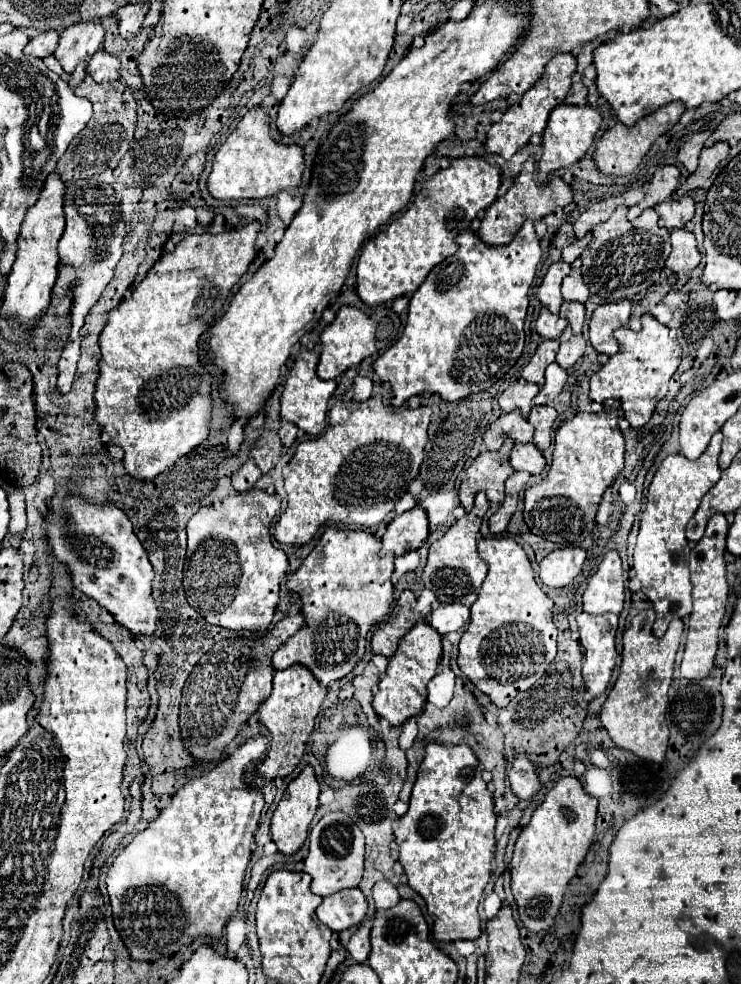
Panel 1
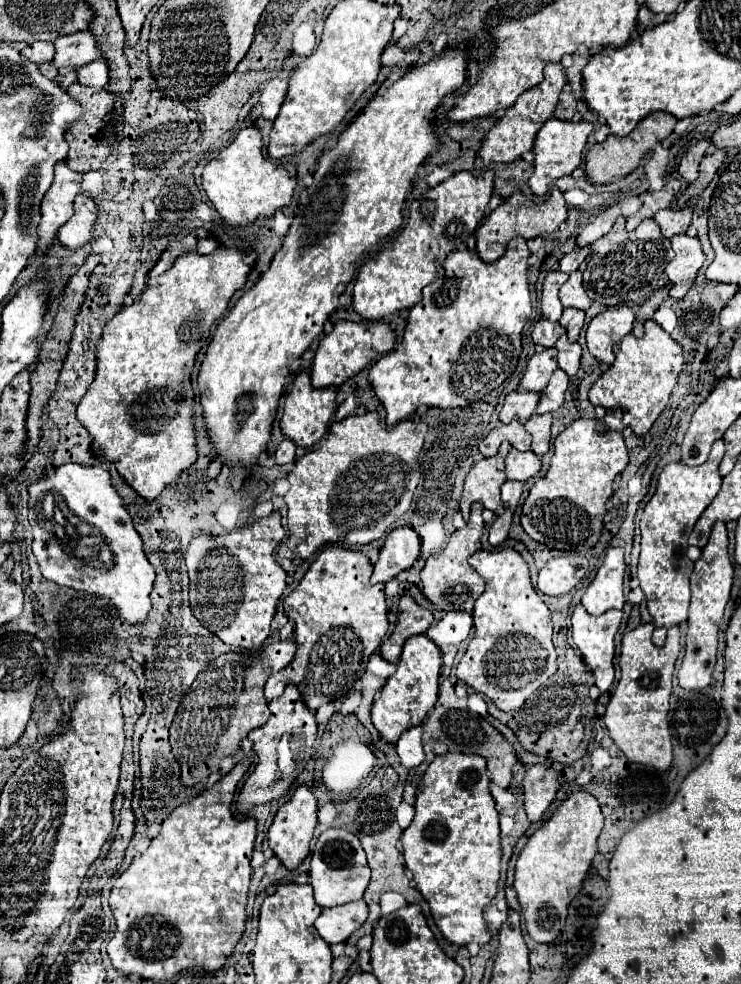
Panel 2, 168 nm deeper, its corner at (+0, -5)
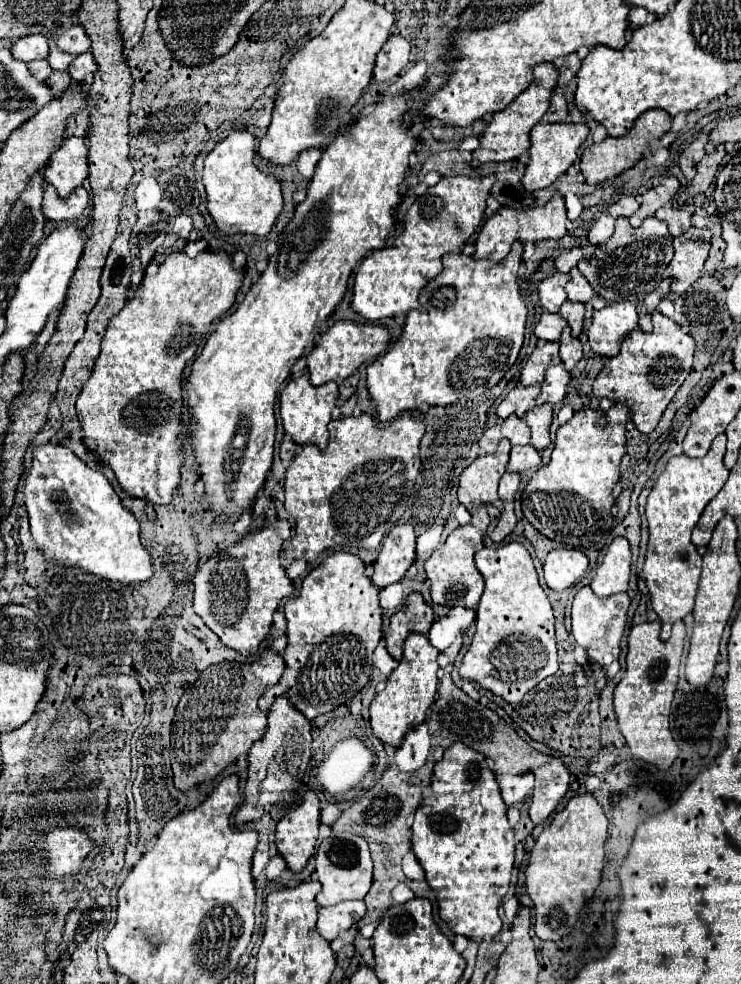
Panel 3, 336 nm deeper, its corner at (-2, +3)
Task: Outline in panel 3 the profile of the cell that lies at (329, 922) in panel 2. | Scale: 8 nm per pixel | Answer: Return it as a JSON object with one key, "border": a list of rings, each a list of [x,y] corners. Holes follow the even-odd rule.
{"border":[[[346,900],[318,912],[318,932],[322,938],[332,942],[340,930],[348,930],[366,914],[364,900]]]}

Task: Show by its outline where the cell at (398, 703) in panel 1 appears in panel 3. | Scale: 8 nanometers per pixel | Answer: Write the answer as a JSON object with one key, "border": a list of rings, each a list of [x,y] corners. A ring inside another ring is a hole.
{"border":[[[412,632],[404,642],[404,656],[398,668],[390,674],[386,688],[370,704],[370,726],[378,740],[390,746],[400,746],[408,730],[426,720],[426,708],[434,702],[438,684],[438,650],[430,640],[418,632]]]}

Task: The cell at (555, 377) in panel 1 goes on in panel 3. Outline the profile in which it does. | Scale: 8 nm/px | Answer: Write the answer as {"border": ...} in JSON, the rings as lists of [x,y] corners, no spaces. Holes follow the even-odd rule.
{"border":[[[562,364],[552,366],[550,370],[546,370],[546,378],[542,382],[542,392],[536,398],[536,404],[542,406],[546,402],[548,404],[562,402],[564,400],[564,394],[566,394],[568,380],[570,380],[570,374],[568,374],[568,370]]]}

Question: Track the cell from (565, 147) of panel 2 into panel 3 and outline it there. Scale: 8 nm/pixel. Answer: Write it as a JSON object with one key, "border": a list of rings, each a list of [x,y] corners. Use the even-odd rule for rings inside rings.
{"border":[[[536,124],[532,128],[530,138],[530,162],[526,166],[526,174],[522,178],[522,184],[526,190],[540,190],[548,188],[560,174],[564,174],[578,158],[578,148],[588,136],[586,124]]]}

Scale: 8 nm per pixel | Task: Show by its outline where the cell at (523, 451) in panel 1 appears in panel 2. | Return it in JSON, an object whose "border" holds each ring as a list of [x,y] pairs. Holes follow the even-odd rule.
{"border":[[[510,450],[506,456],[506,476],[508,480],[520,480],[526,482],[532,476],[536,476],[540,472],[540,456],[536,456],[534,452],[518,452],[518,450]]]}

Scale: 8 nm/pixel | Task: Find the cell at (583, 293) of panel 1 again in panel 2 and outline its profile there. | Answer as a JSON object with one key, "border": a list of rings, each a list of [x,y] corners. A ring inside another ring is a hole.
{"border":[[[576,270],[570,274],[570,278],[566,280],[566,284],[560,288],[560,300],[564,306],[572,306],[578,310],[588,310],[592,300],[588,298],[588,294],[584,292],[582,286],[582,274]]]}

